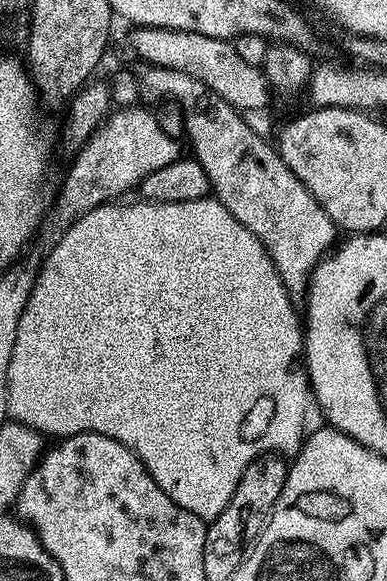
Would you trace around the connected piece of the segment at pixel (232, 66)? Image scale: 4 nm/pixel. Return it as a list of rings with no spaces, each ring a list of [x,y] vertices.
[[[139,26],[131,29],[130,46],[150,66],[163,66],[169,70],[179,70],[200,84],[208,84],[216,96],[228,100],[240,112],[262,110],[272,99],[270,79],[261,66],[248,64],[236,53],[233,41],[216,36],[200,36],[200,32],[169,30],[155,26]]]

